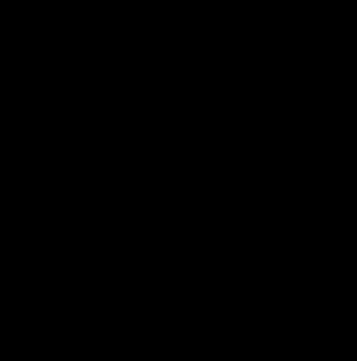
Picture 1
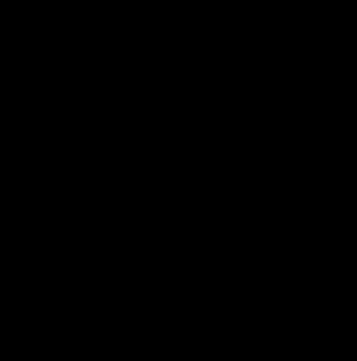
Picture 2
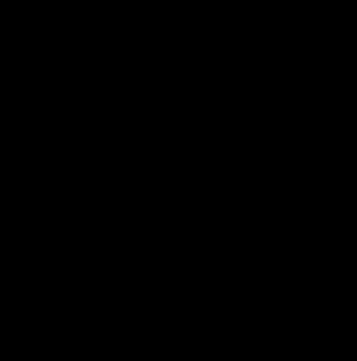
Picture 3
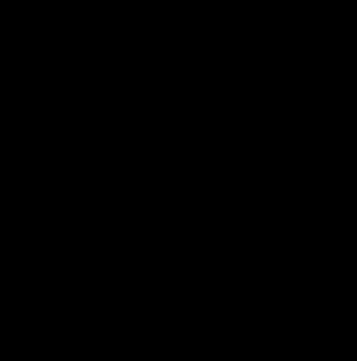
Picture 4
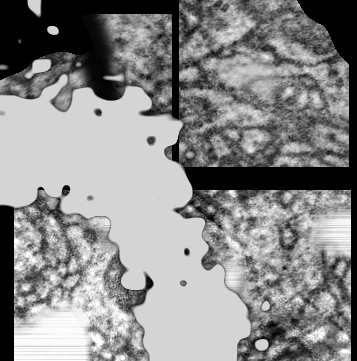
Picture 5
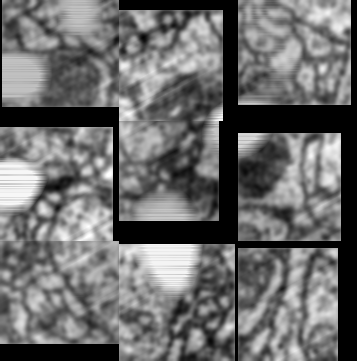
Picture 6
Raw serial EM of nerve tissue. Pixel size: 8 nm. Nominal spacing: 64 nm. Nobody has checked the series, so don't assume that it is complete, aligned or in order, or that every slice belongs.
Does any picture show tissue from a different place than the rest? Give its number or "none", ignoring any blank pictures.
none

